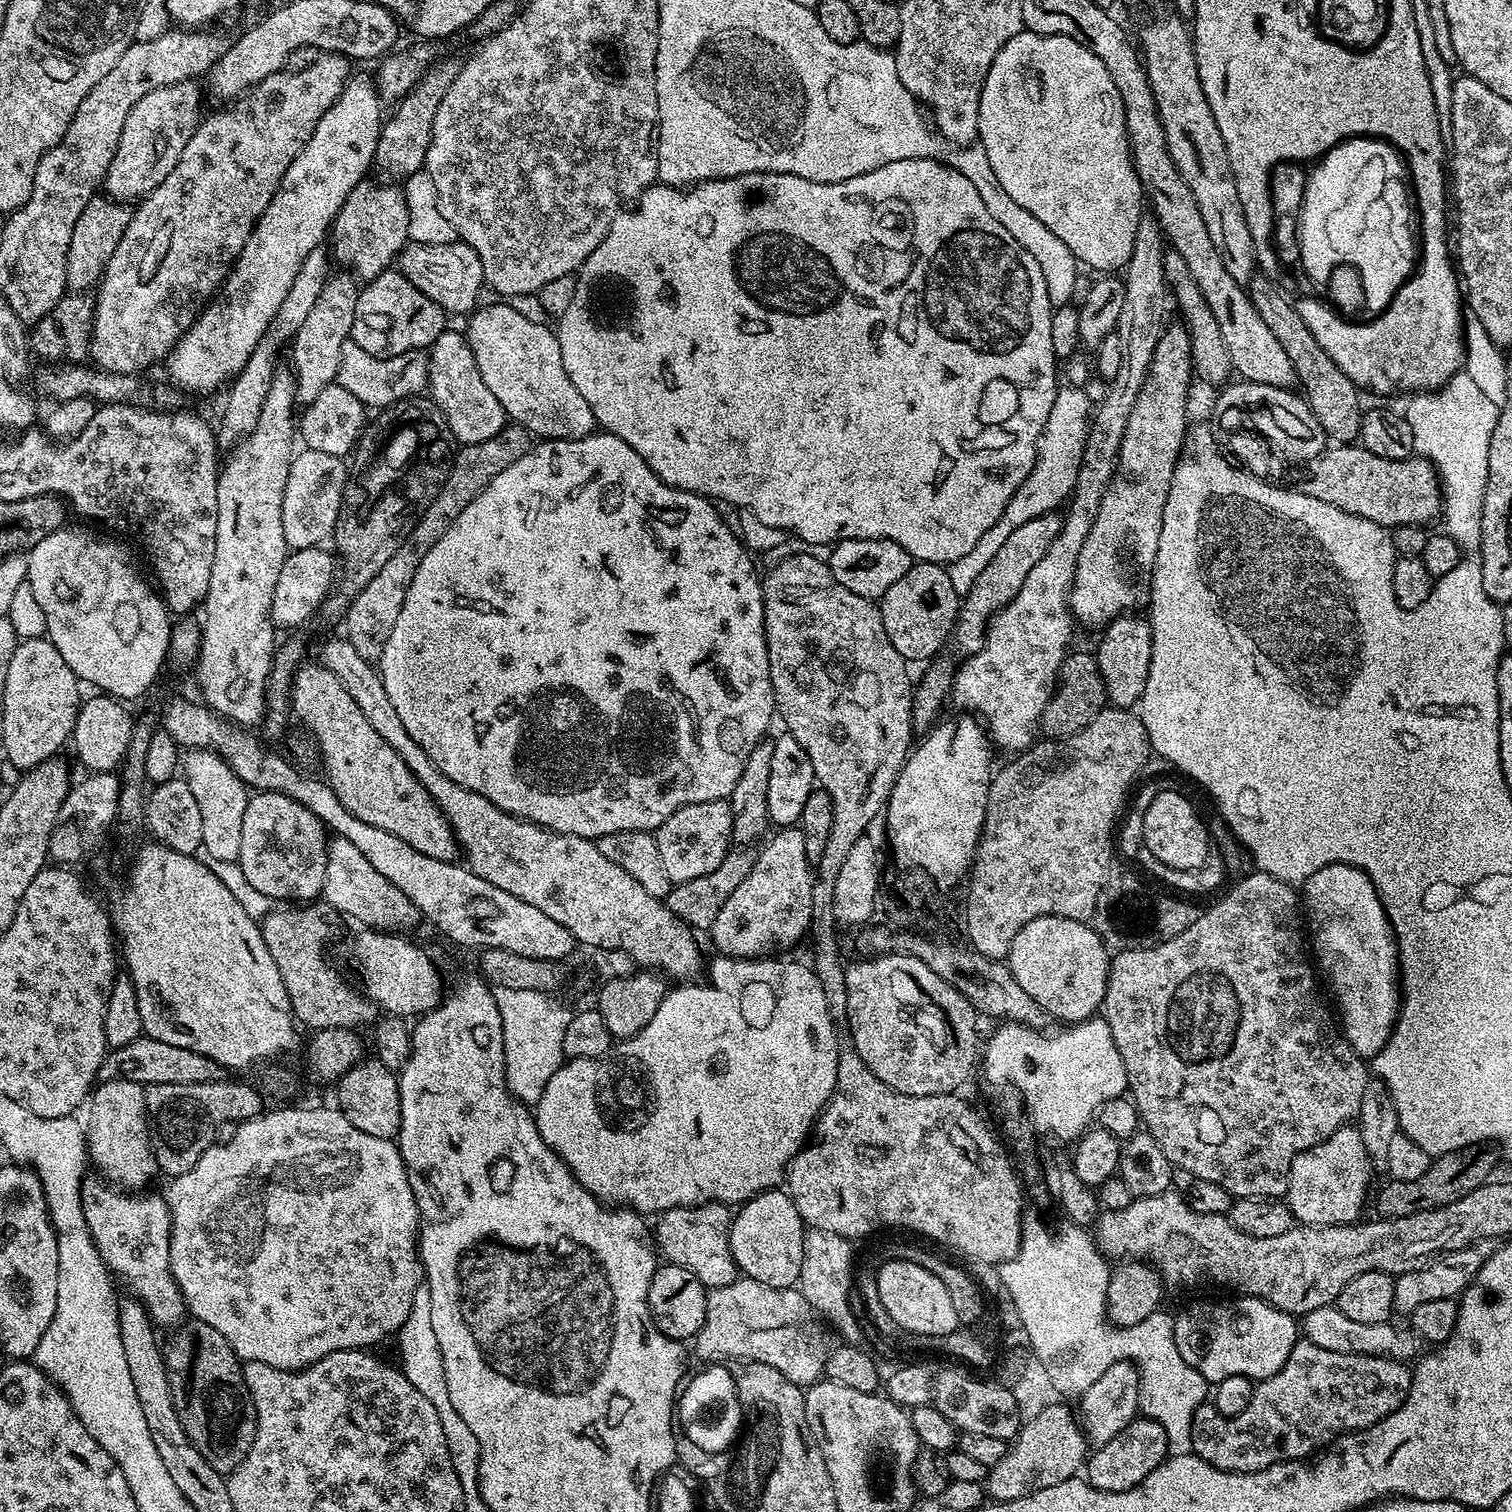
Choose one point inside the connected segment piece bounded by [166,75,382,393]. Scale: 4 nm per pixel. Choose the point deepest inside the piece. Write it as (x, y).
(342, 150)

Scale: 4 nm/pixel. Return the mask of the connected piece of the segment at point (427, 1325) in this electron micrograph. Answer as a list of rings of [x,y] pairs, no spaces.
[[[422,1282],[418,1290],[414,1290],[414,1306],[410,1306],[410,1314],[404,1325],[400,1327],[400,1361],[398,1367],[406,1378],[410,1378],[417,1390],[422,1390],[430,1402],[434,1402],[434,1410],[438,1410],[438,1419],[442,1422],[442,1434],[446,1434],[446,1450],[450,1450],[450,1463],[454,1465],[454,1474],[458,1474],[458,1482],[462,1482],[464,1499],[469,1502],[480,1500],[480,1455],[482,1446],[478,1446],[478,1438],[462,1422],[458,1410],[454,1410],[450,1402],[450,1390],[446,1390],[446,1370],[442,1366],[442,1350],[438,1350],[438,1334],[430,1322],[430,1290],[427,1283]]]

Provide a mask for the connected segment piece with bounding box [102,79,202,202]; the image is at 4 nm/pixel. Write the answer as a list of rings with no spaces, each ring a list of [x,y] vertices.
[[[190,79],[174,82],[170,86],[158,86],[158,90],[150,90],[150,94],[145,94],[134,105],[134,110],[126,114],[126,126],[122,126],[122,138],[118,138],[118,150],[114,150],[114,162],[110,162],[110,170],[102,185],[103,191],[111,199],[121,202],[139,201],[149,192],[154,191],[162,182],[162,178],[166,178],[166,174],[174,170],[174,166],[178,166],[182,158],[182,150],[186,150],[186,142],[190,142],[202,119],[202,111],[200,112],[202,88],[201,85],[199,88],[196,84],[199,83],[195,79]]]

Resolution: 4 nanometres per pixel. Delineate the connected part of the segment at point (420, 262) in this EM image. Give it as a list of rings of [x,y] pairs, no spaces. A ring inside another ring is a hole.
[[[409,242],[401,249],[398,271],[404,275],[426,298],[437,304],[443,312],[463,317],[477,307],[480,291],[485,291],[482,258],[474,254],[470,245],[463,242],[446,244],[421,244]]]

